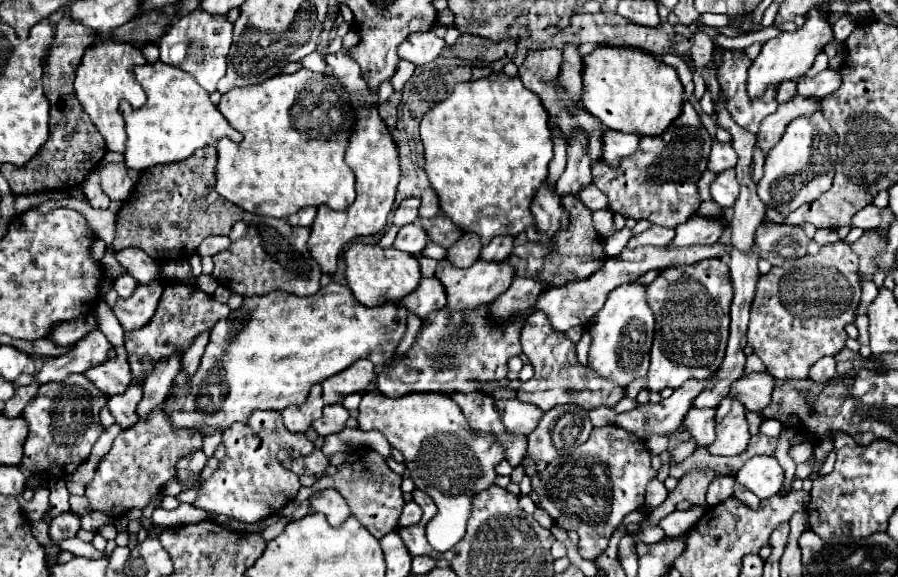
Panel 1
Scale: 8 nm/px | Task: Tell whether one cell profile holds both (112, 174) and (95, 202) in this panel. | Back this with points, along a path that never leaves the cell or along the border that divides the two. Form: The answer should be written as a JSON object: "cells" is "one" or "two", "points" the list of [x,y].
{"cells":"two","points":[[98,168],[101,176],[101,187],[103,188],[105,195],[108,195],[111,201]]}

